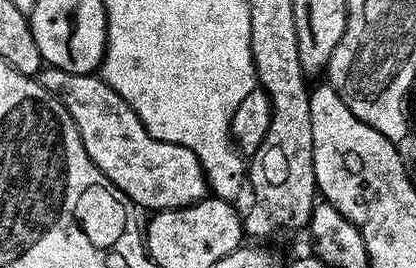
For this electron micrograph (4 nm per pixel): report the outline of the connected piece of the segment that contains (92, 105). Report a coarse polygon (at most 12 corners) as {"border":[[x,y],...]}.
{"border":[[48,66],[92,163],[148,212],[209,197],[194,152],[150,136],[95,73]]}

